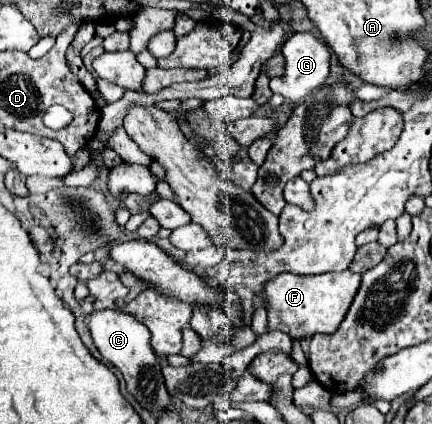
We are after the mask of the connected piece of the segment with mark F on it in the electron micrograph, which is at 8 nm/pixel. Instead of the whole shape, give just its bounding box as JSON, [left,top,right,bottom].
[266,270,360,338]

